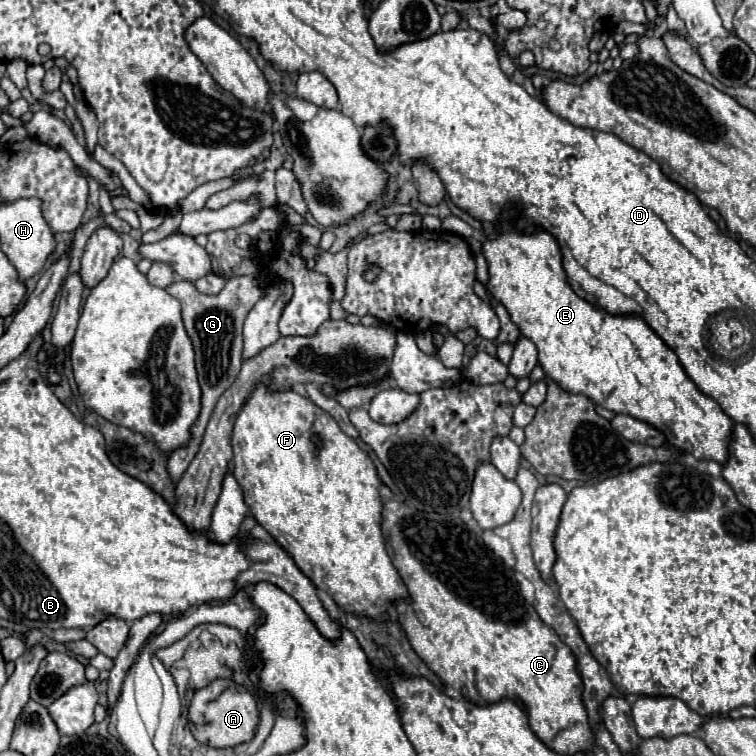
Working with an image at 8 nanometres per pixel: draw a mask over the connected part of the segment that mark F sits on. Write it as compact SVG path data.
M257 384L257 392L253 392L253 396L249 396L249 400L241 406L241 412L235 416L231 446L233 446L233 476L239 482L239 486L243 488L243 496L245 496L245 504L249 506L249 512L275 538L275 542L281 544L281 548L295 560L299 570L319 590L325 590L337 602L337 606L341 606L343 610L347 610L351 614L357 614L357 616L381 618L381 616L385 616L385 608L389 604L393 604L397 598L409 600L407 588L405 588L401 576L395 574L395 566L391 564L391 558L387 556L383 534L381 534L381 508L383 508L383 504L381 504L381 496L379 496L381 482L377 478L377 470L375 470L371 458L357 446L357 442L353 438L349 438L345 432L341 432L341 428L337 426L337 422L333 420L333 416L329 412L325 412L323 408L313 404L307 396L297 394L293 390L265 392L265 388L261 388L261 384Z

